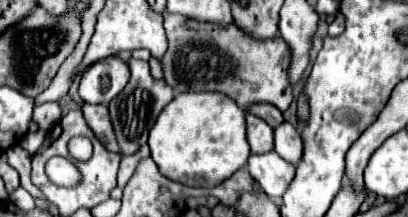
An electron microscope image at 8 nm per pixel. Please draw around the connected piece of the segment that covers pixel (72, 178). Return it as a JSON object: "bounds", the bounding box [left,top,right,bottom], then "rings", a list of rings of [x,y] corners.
{"bounds":[45,156,83,186],"rings":[[[63,156],[51,158],[45,166],[45,172],[55,186],[77,186],[83,178],[77,166],[69,158],[63,158]]]}

